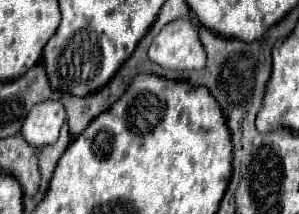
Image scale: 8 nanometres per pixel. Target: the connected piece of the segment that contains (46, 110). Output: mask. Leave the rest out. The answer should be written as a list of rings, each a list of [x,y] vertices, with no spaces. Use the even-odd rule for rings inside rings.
[[[43,101],[37,103],[27,113],[25,123],[21,127],[21,135],[29,145],[41,149],[57,141],[63,121],[65,121],[63,105],[57,101]]]

